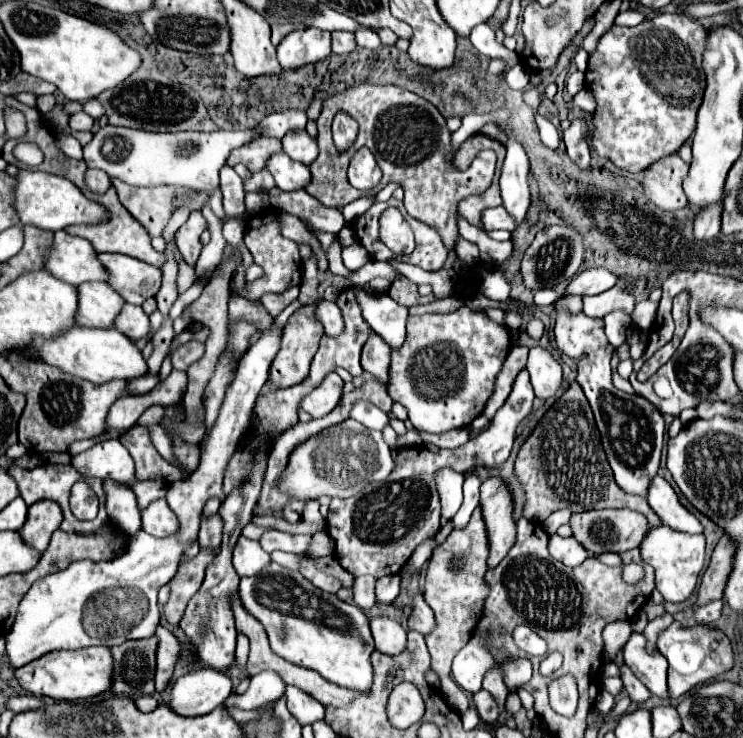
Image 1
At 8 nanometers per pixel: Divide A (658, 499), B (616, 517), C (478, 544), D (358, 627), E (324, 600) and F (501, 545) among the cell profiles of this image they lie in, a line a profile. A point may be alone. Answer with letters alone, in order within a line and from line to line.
A
B
C
D E
F

